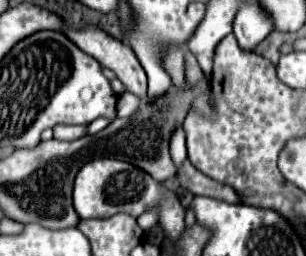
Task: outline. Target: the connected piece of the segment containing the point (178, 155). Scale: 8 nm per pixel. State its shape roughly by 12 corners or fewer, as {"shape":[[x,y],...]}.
{"shape":[[182,128],[176,130],[170,142],[170,154],[176,170],[186,156],[186,142]]}

